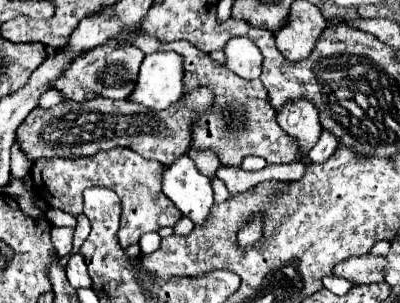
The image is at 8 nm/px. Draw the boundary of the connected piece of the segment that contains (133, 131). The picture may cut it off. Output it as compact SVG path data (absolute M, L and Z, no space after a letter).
M196 88L186 96L186 100L178 100L160 112L142 108L142 104L134 104L132 100L64 100L48 110L32 110L18 128L18 142L30 160L54 156L86 158L112 148L130 148L140 156L154 158L166 166L174 156L182 156L190 150L190 120L192 116L206 112L210 104L214 104L214 98L208 88Z

